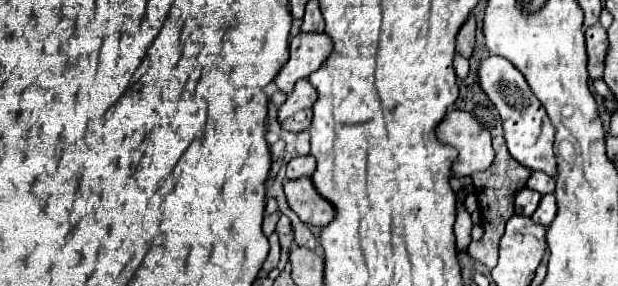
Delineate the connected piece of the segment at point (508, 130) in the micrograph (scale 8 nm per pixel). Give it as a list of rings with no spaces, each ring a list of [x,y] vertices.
[[[490,56],[482,62],[480,70],[478,70],[478,78],[480,84],[484,88],[484,92],[490,96],[490,100],[494,102],[494,106],[500,112],[502,124],[504,124],[504,138],[506,138],[506,146],[512,154],[512,158],[530,168],[532,172],[546,172],[548,176],[556,176],[558,174],[558,166],[556,166],[556,156],[554,156],[554,126],[546,114],[546,110],[542,108],[540,100],[532,94],[524,74],[508,60],[504,60],[502,56]]]

